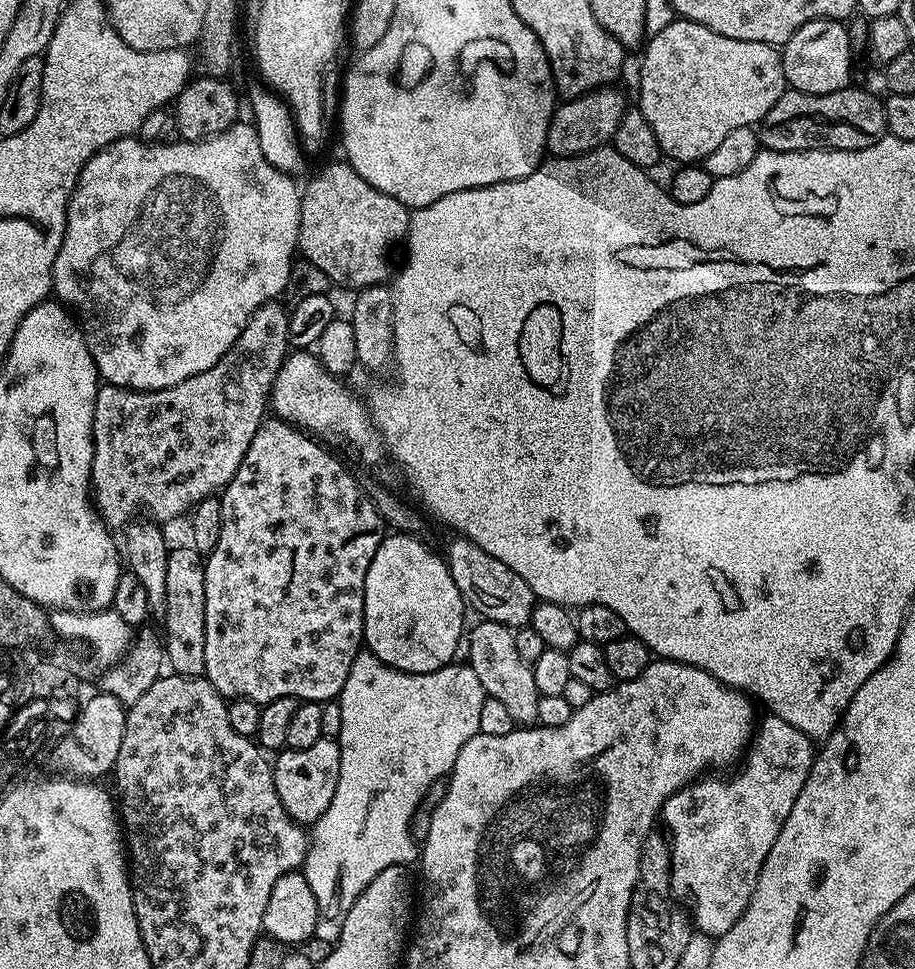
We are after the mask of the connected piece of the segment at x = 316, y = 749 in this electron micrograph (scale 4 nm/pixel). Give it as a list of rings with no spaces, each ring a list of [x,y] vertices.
[[[322,738],[314,742],[314,746],[306,746],[306,750],[294,750],[288,748],[281,751],[277,760],[272,764],[272,777],[274,778],[274,790],[278,790],[278,798],[286,810],[286,814],[301,826],[311,826],[316,823],[322,814],[330,807],[330,801],[334,798],[334,790],[338,790],[338,770],[340,769],[340,745],[335,739]]]

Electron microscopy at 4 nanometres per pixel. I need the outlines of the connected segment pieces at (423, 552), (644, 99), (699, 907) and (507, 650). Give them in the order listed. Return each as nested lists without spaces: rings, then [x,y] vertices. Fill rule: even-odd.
[[[388,534],[385,535],[383,542],[378,546],[378,550],[374,554],[374,562],[370,562],[370,570],[366,570],[366,586],[364,587],[364,644],[366,645],[367,651],[373,652],[378,659],[382,661],[386,666],[390,666],[391,668],[397,668],[399,672],[433,672],[434,670],[438,670],[439,668],[444,668],[447,664],[453,663],[454,657],[452,656],[456,652],[456,647],[461,647],[462,637],[466,632],[466,624],[464,628],[464,612],[466,613],[466,605],[464,603],[464,599],[462,598],[462,594],[458,590],[458,586],[454,586],[454,578],[450,574],[450,570],[448,569],[447,563],[443,557],[443,555],[430,552],[415,535],[412,534]]]
[[[674,18],[670,22],[670,26],[666,26],[666,30],[658,30],[651,33],[650,39],[643,45],[643,52],[644,61],[640,64],[640,104],[638,104],[638,110],[646,118],[646,122],[650,122],[650,130],[654,130],[654,138],[658,138],[658,146],[661,153],[667,159],[669,156],[672,160],[680,160],[676,162],[681,165],[704,161],[706,154],[712,153],[725,140],[726,134],[731,134],[734,130],[742,130],[743,128],[759,125],[760,120],[766,118],[766,114],[770,114],[774,102],[778,102],[778,98],[782,98],[782,94],[786,90],[784,61],[779,47],[763,44],[762,42],[746,42],[738,38],[726,38],[722,34],[718,34],[693,20]]]
[[[771,714],[765,715],[765,717],[765,720],[763,717],[763,719],[757,723],[754,729],[752,743],[748,745],[742,763],[735,769],[737,772],[734,773],[729,780],[704,780],[705,778],[697,778],[691,781],[687,788],[679,788],[678,791],[664,803],[662,809],[662,821],[664,820],[665,828],[663,831],[670,841],[672,850],[672,894],[681,901],[688,900],[692,896],[690,919],[694,925],[695,931],[705,932],[707,936],[713,938],[718,938],[722,934],[726,934],[726,930],[730,930],[730,926],[734,926],[734,922],[738,922],[738,918],[740,918],[746,910],[746,906],[752,897],[752,891],[756,885],[758,874],[766,862],[766,854],[770,854],[770,846],[774,846],[774,838],[778,838],[778,834],[782,830],[786,818],[790,818],[790,810],[794,807],[794,802],[798,798],[798,794],[802,790],[802,786],[806,782],[806,778],[812,769],[814,742],[809,739],[806,734],[802,734],[802,730],[794,730],[794,726],[790,726],[790,722],[782,722],[782,718],[778,718]]]
[[[481,619],[480,624],[471,625],[470,631],[466,636],[466,648],[468,644],[467,663],[474,670],[474,674],[478,674],[478,682],[482,682],[484,687],[485,697],[493,696],[498,698],[498,702],[503,702],[506,706],[506,711],[510,713],[510,718],[514,718],[514,722],[518,726],[532,726],[536,724],[538,718],[538,702],[541,694],[538,686],[534,686],[534,674],[529,661],[524,660],[518,654],[518,646],[513,629],[502,626],[498,622],[490,622],[489,620]]]

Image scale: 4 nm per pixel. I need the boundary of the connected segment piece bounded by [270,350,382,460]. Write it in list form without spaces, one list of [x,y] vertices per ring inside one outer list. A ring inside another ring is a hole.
[[[293,351],[284,357],[284,365],[272,383],[271,411],[284,423],[303,430],[325,445],[349,444],[366,459],[376,460],[382,456],[382,448],[377,443],[378,433],[372,426],[368,405],[363,399],[359,400],[344,382],[341,377],[331,376],[311,351]]]

